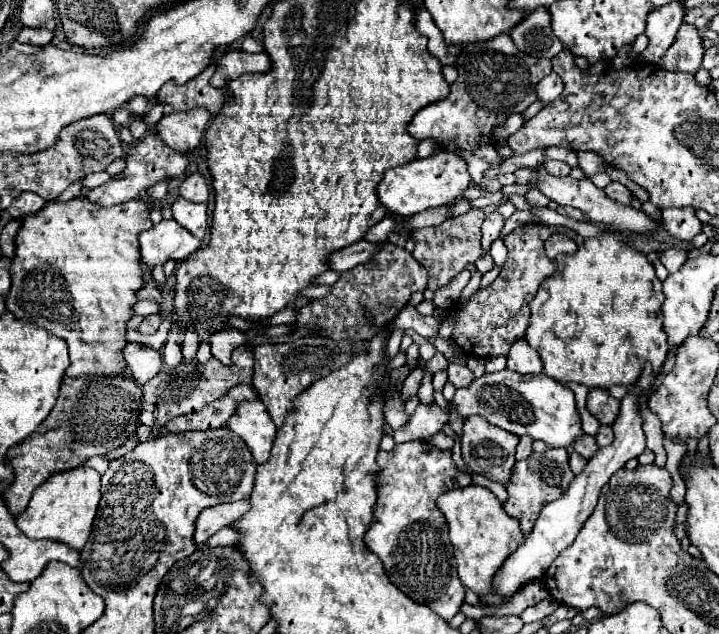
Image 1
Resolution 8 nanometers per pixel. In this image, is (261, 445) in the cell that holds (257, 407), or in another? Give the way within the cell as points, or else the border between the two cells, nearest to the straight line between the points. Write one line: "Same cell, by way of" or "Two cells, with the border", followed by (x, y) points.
Same cell, by way of (255, 416), (259, 428), (259, 443)

